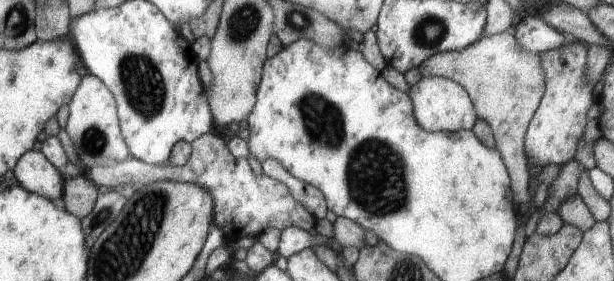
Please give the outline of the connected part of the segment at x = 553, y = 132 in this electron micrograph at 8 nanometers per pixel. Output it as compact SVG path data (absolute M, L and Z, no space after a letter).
M581 42L561 44L559 48L541 53L547 85L543 101L536 111L527 136L524 148L528 162L532 166L565 165L573 160L577 152L577 142L583 136L583 128L587 124L587 110L593 106L593 84L587 80L588 49Z

